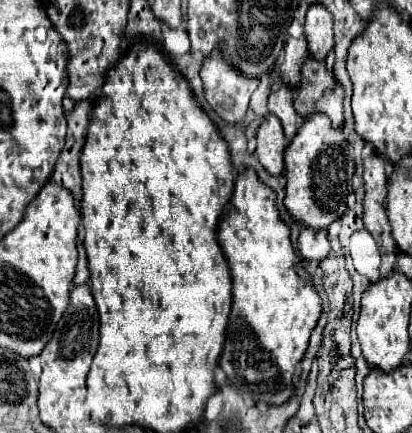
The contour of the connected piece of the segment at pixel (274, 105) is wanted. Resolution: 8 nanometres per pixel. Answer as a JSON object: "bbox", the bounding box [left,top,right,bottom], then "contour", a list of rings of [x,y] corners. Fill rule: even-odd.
{"bbox":[268,85,300,141],"contour":[[[284,85],[268,99],[268,111],[282,121],[286,141],[292,141],[292,137],[298,133],[298,119],[300,119],[292,107],[292,95],[294,95],[292,89]]]}

